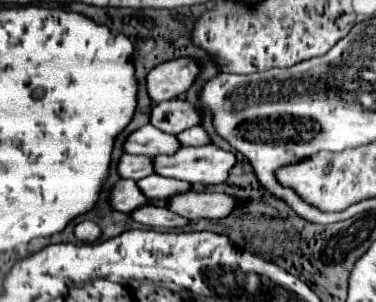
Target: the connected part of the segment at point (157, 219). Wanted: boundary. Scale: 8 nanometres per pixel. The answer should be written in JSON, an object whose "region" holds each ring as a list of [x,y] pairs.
{"region":[[[143,206],[143,208],[137,208],[133,214],[131,214],[133,220],[145,224],[145,226],[153,226],[153,228],[185,228],[189,226],[191,222],[175,212],[171,212],[169,208],[155,208],[155,206]]]}

